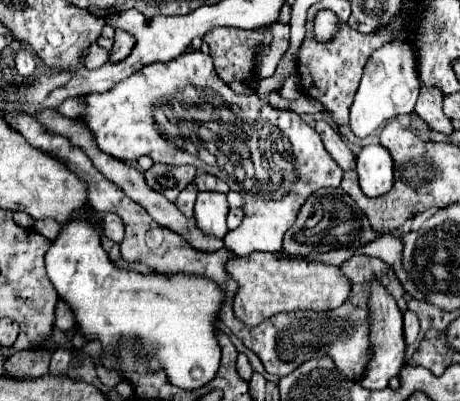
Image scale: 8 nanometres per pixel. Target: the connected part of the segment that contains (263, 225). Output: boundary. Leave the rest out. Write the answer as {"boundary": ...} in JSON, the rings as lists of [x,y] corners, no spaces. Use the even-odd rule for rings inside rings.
{"boundary":[[[201,51],[183,53],[183,57],[177,57],[169,63],[147,65],[139,73],[117,83],[107,93],[87,95],[87,107],[79,107],[77,99],[67,99],[57,107],[57,111],[65,117],[85,119],[97,137],[99,149],[113,155],[115,159],[131,163],[141,155],[149,155],[155,163],[193,165],[223,179],[229,189],[237,191],[245,201],[243,223],[235,231],[229,231],[223,239],[225,247],[241,257],[253,251],[281,251],[283,233],[293,225],[305,199],[319,187],[339,187],[343,177],[341,167],[333,161],[333,157],[329,157],[329,153],[325,153],[319,133],[309,127],[295,111],[275,109],[261,101],[257,93],[235,93],[227,83],[221,83],[221,77],[217,77],[211,55]],[[157,113],[173,113],[173,125],[169,125],[169,129],[173,129],[173,137],[165,133],[163,125],[157,121]]]}

